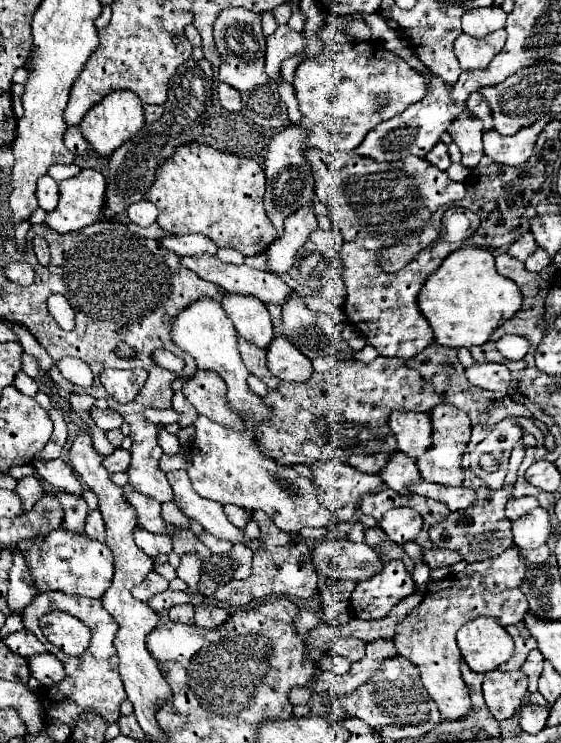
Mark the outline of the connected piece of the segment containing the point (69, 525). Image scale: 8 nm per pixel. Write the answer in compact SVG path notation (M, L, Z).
M59 493L59 501L65 509L65 531L71 533L85 533L85 517L89 513L87 503L83 497L73 497L69 493Z

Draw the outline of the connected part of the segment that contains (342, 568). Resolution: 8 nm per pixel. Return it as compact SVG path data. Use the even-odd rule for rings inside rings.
M323 541L313 549L315 567L331 579L365 581L383 569L383 561L367 543Z

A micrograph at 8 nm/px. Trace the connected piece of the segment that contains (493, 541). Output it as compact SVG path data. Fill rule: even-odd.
M516 444L509 459L508 473L504 485L501 489L497 489L497 491L487 489L485 485L481 485L483 481L479 481L479 479L475 477L475 473L471 473L471 469L467 469L467 471L465 471L465 481L463 481L463 485L465 485L465 487L471 487L471 489L477 489L477 503L475 503L473 507L451 513L445 521L433 525L433 527L429 529L431 541L433 541L437 547L445 547L445 549L453 549L453 551L461 553L467 563L481 561L481 559L485 559L485 557L497 557L497 555L501 555L501 553L503 553L503 547L507 547L507 541L509 541L509 535L511 535L511 521L505 517L505 503L511 499L511 493L513 493L514 485L517 480L517 471L524 456L525 447Z

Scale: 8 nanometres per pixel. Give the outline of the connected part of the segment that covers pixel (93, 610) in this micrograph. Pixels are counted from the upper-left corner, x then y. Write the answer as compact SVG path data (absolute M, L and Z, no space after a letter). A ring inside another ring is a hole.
M63 591L39 593L33 599L33 605L29 605L29 609L25 609L23 623L25 623L25 629L35 633L39 637L39 641L65 665L65 671L67 671L67 679L63 679L55 687L49 687L49 689L41 691L41 709L43 709L45 723L49 723L53 719L59 719L59 721L67 723L69 727L73 727L73 721L77 721L77 715L81 711L85 711L85 709L97 709L97 713L101 713L101 717L105 717L109 723L117 721L119 715L121 715L119 707L127 699L127 693L125 693L125 687L123 687L123 681L121 681L121 675L119 675L119 669L117 669L119 657L115 653L115 647L113 647L113 639L115 639L115 633L117 633L119 625L117 625L117 621L113 617L109 617L107 609L103 607L103 601L101 599L67 595ZM55 609L73 613L87 627L91 627L91 631L93 631L91 647L85 653L81 653L77 657L71 657L71 655L63 653L53 643L49 643L47 637L41 633L39 617L43 613L49 613L49 611L55 611Z

